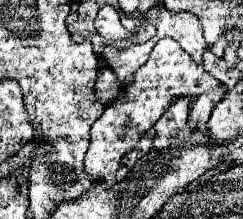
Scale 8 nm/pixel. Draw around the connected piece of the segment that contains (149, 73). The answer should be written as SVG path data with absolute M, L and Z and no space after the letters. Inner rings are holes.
M161 39L151 55L149 61L137 71L131 85L123 85L117 99L105 109L103 117L97 119L91 127L91 147L85 155L85 171L95 179L103 181L103 177L109 183L115 183L115 173L121 167L121 159L135 149L143 133L147 133L155 121L167 111L171 101L179 97L197 99L199 95L219 87L221 83L211 77L203 65L197 65L189 53L185 53L179 43L171 39Z

